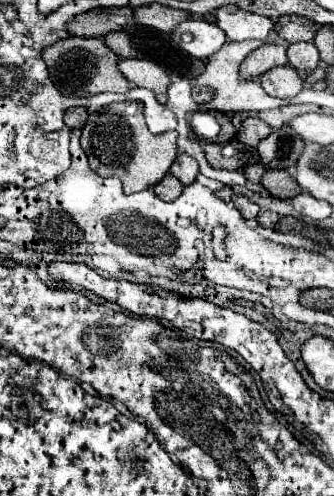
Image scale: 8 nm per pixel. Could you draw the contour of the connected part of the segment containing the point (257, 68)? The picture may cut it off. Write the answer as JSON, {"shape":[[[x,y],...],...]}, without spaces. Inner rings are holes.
{"shape":[[[267,43],[245,57],[245,61],[241,63],[241,77],[253,79],[277,65],[287,65],[287,51],[281,45]]]}

